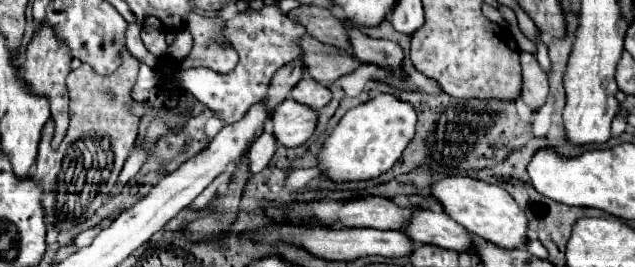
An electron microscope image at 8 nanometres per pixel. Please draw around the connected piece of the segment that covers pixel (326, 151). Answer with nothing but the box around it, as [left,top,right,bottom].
[317,93,417,183]

